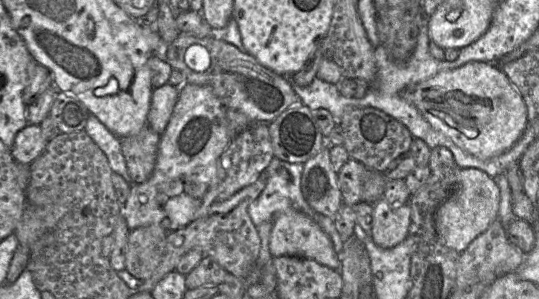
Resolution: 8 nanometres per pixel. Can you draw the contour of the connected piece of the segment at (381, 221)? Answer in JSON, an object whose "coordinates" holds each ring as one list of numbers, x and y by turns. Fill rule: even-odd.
{"coordinates":[[384,198,372,204,372,229,370,236,383,249,393,248,409,233,411,207,409,203,392,206]]}

